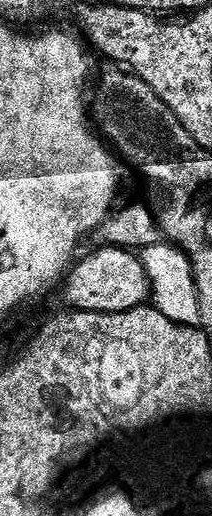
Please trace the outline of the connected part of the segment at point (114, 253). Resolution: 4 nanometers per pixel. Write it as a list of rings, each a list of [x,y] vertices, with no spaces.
[[[101,247],[92,252],[71,266],[59,286],[65,308],[82,312],[127,312],[149,300],[150,283],[135,252],[120,247]]]

